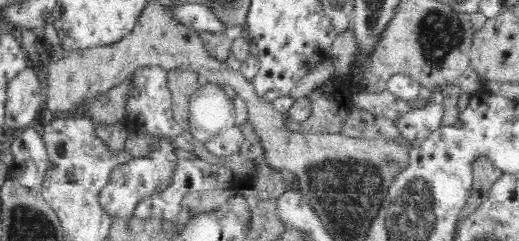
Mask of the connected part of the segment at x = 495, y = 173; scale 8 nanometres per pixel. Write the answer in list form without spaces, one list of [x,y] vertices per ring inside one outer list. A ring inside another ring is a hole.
[[[474,155],[470,169],[472,180],[468,203],[472,203],[472,205],[466,203],[464,209],[472,209],[474,205],[481,204],[486,199],[492,182],[502,173],[486,155]]]

